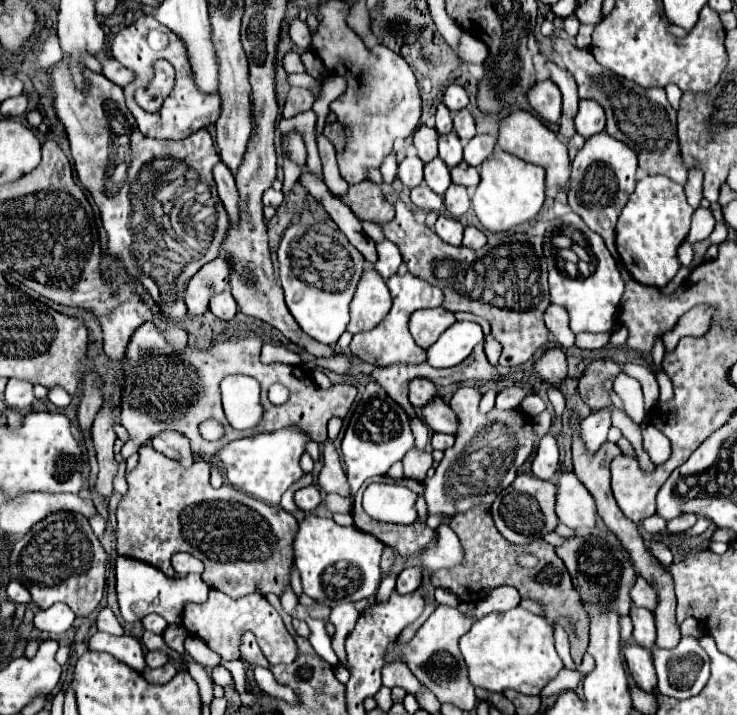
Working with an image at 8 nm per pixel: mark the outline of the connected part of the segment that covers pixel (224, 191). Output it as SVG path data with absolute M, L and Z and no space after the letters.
M219 163L215 165L213 169L213 177L215 177L215 183L217 183L217 193L229 213L229 219L233 225L239 223L239 215L237 215L237 205L239 205L239 191L237 191L237 185L235 185L235 177L233 173L227 169L225 163Z

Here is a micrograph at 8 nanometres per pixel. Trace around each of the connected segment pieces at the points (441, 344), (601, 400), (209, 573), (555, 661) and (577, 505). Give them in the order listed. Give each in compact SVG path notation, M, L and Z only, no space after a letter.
M457 321L427 349L427 363L439 369L459 365L483 341L483 331L477 323Z
M595 359L591 361L581 379L579 395L589 407L607 407L611 405L613 379L621 373L621 363L613 359Z
M151 445L139 449L139 463L133 471L127 471L127 493L117 507L117 553L133 557L153 565L170 578L175 576L171 558L179 551L187 551L201 559L205 565L205 583L231 597L243 597L249 593L277 593L289 585L289 573L293 567L293 539L297 535L297 519L281 507L267 505L259 499L243 495L231 485L213 489L209 485L209 463L195 459L189 469L183 469L179 461L167 459Z
M521 607L505 613L489 613L475 621L461 637L459 647L467 663L469 681L489 693L513 689L523 695L539 695L541 689L563 669L563 661L553 645L553 627L541 615L533 615Z
M561 473L557 479L555 513L571 529L591 529L597 521L595 501L585 485L573 473Z

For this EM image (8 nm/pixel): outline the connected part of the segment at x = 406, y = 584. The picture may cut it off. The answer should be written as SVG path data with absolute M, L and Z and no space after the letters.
M409 567L409 569L403 569L397 577L397 585L395 589L401 593L401 595L407 595L411 591L415 591L419 585L421 585L421 579L423 579L423 573L419 567Z

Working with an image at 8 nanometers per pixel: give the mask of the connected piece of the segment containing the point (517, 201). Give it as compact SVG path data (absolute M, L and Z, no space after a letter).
M495 149L491 157L481 163L481 183L477 185L475 195L471 197L471 205L475 209L477 219L487 231L501 233L509 231L515 225L521 225L529 219L533 219L543 201L545 201L545 173L543 167L531 165L523 159L517 159L515 155L507 155L501 149Z

